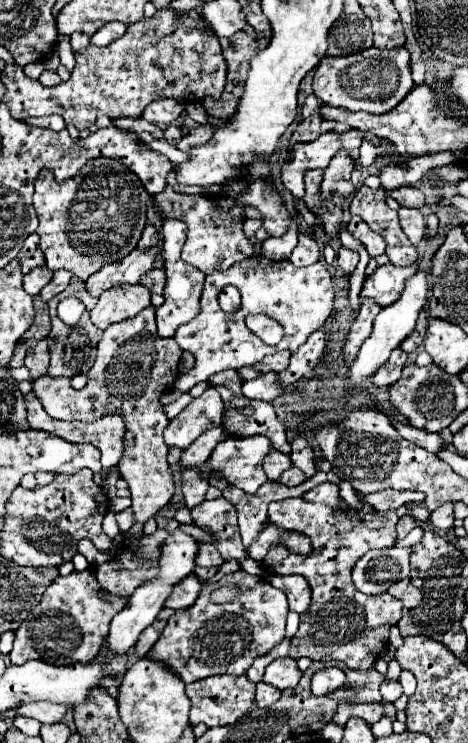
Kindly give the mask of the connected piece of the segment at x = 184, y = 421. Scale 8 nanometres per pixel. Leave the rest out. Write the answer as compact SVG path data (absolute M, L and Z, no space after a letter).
M209 388L199 398L193 398L177 418L165 428L165 442L169 446L187 448L203 432L221 426L223 400L215 388Z

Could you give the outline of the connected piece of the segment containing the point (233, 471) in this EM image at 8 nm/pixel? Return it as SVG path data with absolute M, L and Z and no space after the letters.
M265 436L249 438L225 438L213 450L209 468L219 472L227 484L241 488L247 494L255 494L267 476L263 472L263 458L269 454L271 442Z

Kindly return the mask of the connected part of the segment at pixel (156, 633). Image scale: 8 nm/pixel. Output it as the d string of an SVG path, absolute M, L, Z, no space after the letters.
M155 620L149 628L143 630L143 634L139 636L139 642L135 644L135 654L137 654L139 658L145 658L145 654L153 648L153 644L155 644L157 638L161 636L161 632L163 632L166 623L167 622L163 620Z

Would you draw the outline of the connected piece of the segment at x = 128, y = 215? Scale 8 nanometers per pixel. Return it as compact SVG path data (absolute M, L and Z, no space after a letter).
M97 158L65 182L55 182L49 170L41 170L35 180L33 206L39 216L37 234L49 270L69 270L87 282L103 264L117 262L135 250L147 216L147 190L139 178L121 162Z

